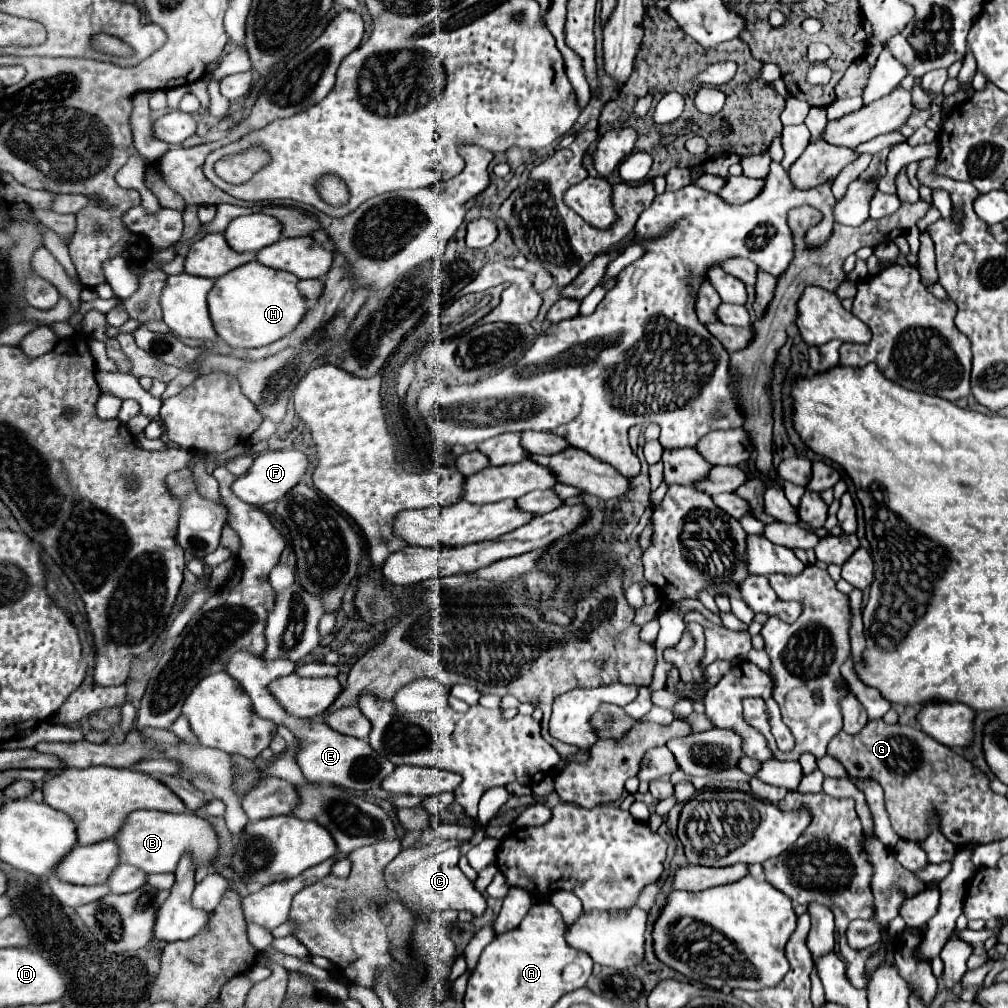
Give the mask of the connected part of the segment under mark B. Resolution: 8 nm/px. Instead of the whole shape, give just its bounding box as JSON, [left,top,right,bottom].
[115,810,217,872]

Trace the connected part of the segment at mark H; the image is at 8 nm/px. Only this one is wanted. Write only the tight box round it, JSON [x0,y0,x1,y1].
[207,260,307,350]

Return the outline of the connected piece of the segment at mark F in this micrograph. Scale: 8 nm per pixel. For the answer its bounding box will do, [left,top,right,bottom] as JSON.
[231,450,309,506]

